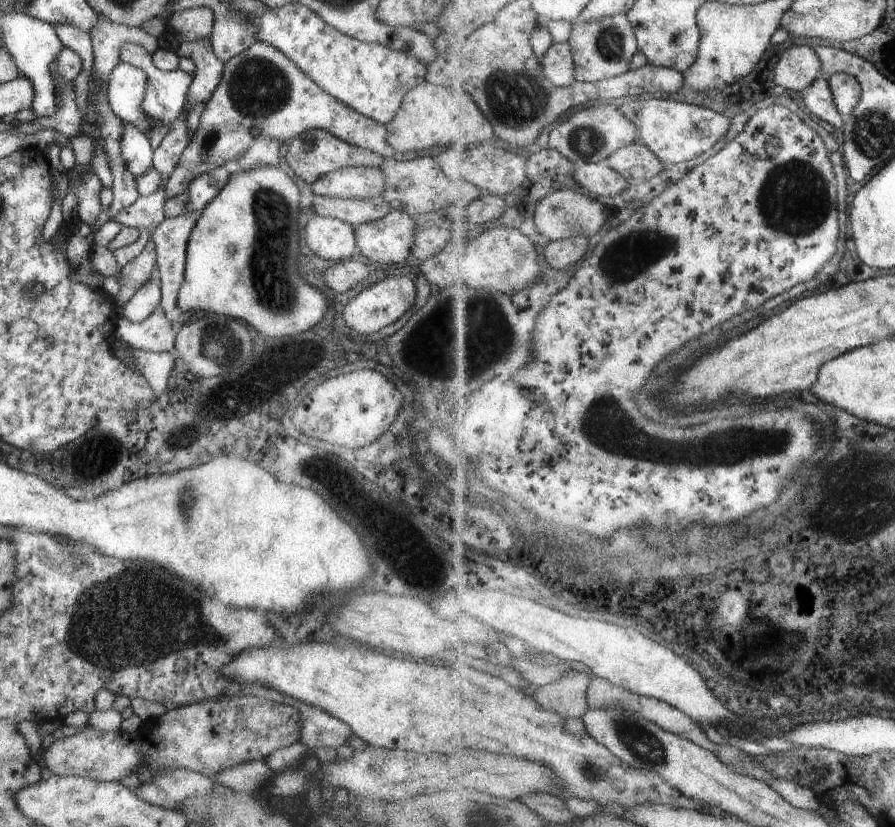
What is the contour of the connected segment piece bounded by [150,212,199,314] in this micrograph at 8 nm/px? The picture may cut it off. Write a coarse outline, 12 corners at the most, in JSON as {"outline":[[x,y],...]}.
{"outline":[[199,213],[152,230],[163,313],[176,306],[189,233]]}

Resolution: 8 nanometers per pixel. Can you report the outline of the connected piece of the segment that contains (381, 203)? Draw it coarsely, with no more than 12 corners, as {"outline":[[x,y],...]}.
{"outline":[[381,195],[364,199],[314,196],[317,215],[352,226],[392,209]]}

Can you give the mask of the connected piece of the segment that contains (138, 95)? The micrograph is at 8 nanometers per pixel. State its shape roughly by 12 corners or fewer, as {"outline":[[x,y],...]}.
{"outline":[[117,63],[106,101],[115,116],[149,135],[143,70]]}

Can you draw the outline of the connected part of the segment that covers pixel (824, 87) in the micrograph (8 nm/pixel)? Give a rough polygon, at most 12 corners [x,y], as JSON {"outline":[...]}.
{"outline":[[828,78],[802,91],[804,104],[837,130],[846,120]]}

